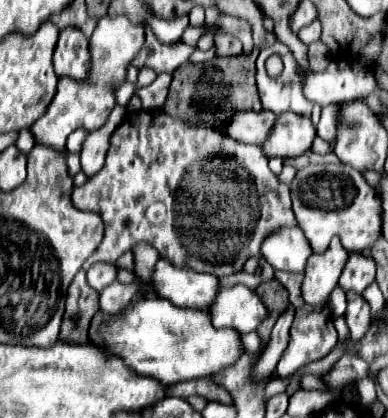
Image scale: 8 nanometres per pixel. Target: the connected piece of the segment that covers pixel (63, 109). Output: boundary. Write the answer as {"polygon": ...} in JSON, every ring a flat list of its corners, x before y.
{"polygon":[[102,17,90,37,90,71,84,81,76,81,70,77,58,79,56,95,48,105,48,111,44,117,40,117,30,129,36,137,36,143,48,143,50,147,60,147,62,151,66,149,66,137,78,129,84,127,88,131,100,129,106,121,110,111,116,107,116,85,126,81,128,67,132,59,140,53,140,49,146,43,146,33,144,27,132,25,126,19,108,19]]}

